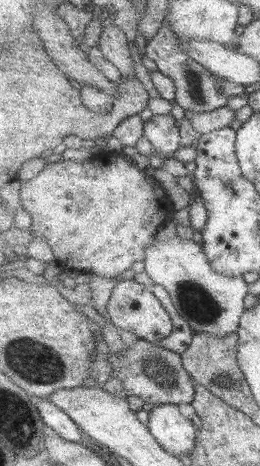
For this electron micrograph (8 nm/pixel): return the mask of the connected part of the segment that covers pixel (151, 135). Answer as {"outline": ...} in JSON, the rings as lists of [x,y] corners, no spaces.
{"outline":[[[171,114],[153,115],[152,118],[145,123],[145,137],[151,142],[152,146],[157,150],[160,158],[163,158],[167,172],[171,172],[173,176],[189,176],[191,174],[183,161],[175,158],[175,154],[181,146],[181,132],[177,126],[177,120]]]}

